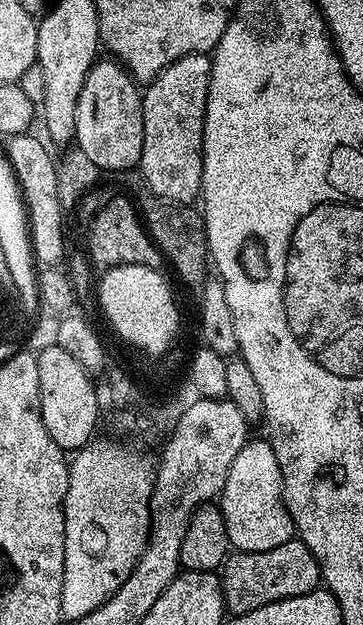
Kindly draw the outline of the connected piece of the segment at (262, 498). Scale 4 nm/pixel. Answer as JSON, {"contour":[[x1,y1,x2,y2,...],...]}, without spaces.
{"contour":[[249,438,230,473,226,477,224,490,218,496,218,506,226,521,229,544,237,552,265,551,286,545,296,535,296,526,284,504,284,478,278,469,278,457,267,438]]}

